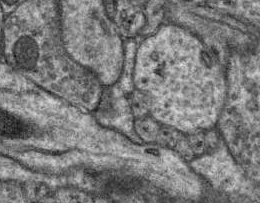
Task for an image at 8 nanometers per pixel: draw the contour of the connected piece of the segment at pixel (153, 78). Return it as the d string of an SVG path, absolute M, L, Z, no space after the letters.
M166 21L152 35L139 40L133 70L135 89L142 91L149 101L149 115L161 126L170 126L183 135L216 128L226 101L225 69L219 64L200 38L186 28Z

